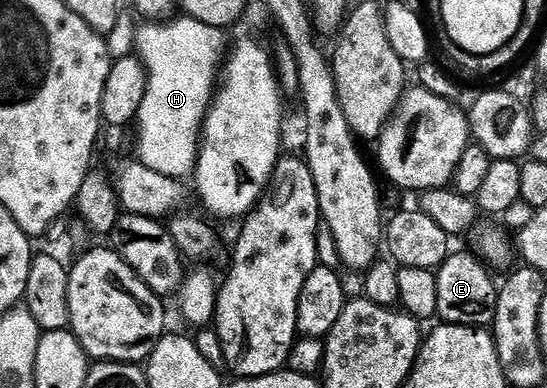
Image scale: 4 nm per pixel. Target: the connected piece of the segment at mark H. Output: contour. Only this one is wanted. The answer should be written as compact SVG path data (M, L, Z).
M179 16L173 22L168 20L148 20L136 34L136 50L139 62L144 66L144 93L140 106L136 109L134 126L136 130L135 157L146 168L154 168L154 172L162 172L171 178L187 179L195 169L198 161L198 125L202 118L206 101L214 90L212 76L214 68L219 65L218 52L225 31L218 26L199 22L197 18Z

